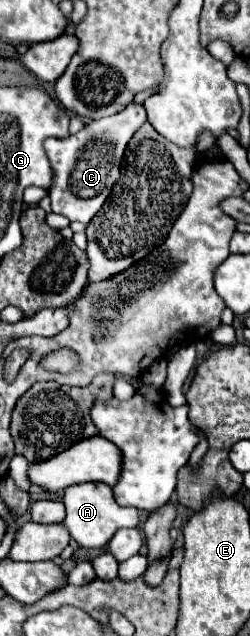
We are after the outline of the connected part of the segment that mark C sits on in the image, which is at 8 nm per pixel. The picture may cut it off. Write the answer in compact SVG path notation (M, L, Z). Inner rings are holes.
M129 103L127 109L99 121L89 121L85 127L65 139L47 139L45 151L55 171L53 187L49 189L53 213L65 215L69 221L89 223L109 197L115 181L119 179L119 163L131 135L147 121L141 103ZM87 149L87 157L83 155Z

